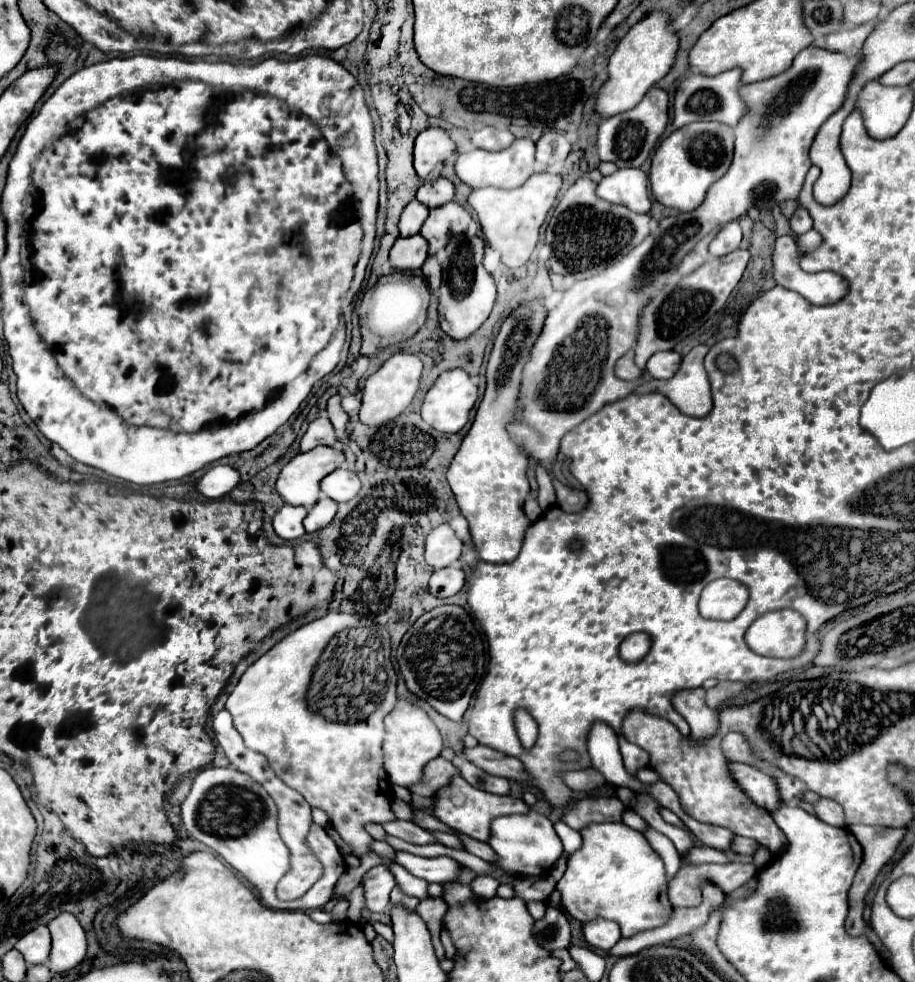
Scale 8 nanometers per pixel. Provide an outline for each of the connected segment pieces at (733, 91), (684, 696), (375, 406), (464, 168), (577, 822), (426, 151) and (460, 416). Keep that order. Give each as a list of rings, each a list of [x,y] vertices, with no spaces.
[[[730,69],[716,77],[704,77],[700,73],[688,75],[678,85],[676,95],[674,95],[674,119],[672,119],[674,129],[680,129],[694,121],[718,121],[718,123],[734,127],[746,111],[746,105],[738,95],[740,75],[742,75],[740,69]]]
[[[690,689],[680,691],[674,697],[674,709],[688,721],[690,735],[698,739],[708,739],[718,733],[720,713],[716,709],[710,709],[704,699],[704,689]]]
[[[412,353],[392,355],[374,375],[370,375],[366,379],[360,421],[366,425],[382,425],[384,421],[390,421],[396,415],[404,413],[404,409],[412,403],[412,399],[418,391],[420,375],[422,375],[422,361],[416,355],[412,355]]]
[[[516,139],[508,149],[498,151],[498,153],[474,149],[470,153],[458,155],[454,171],[458,179],[470,185],[472,189],[490,187],[490,185],[498,189],[516,189],[534,173],[534,143],[530,139]]]
[[[584,797],[564,813],[562,821],[580,831],[588,827],[588,823],[622,821],[622,811],[624,805],[618,797]]]
[[[424,129],[414,145],[414,169],[426,179],[434,169],[456,155],[456,143],[444,129]]]
[[[462,369],[446,371],[426,393],[422,419],[442,433],[458,433],[478,399],[478,387]]]

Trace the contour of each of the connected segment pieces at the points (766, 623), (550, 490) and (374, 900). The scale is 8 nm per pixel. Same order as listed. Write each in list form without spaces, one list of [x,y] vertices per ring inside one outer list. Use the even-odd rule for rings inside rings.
[[[792,609],[766,613],[748,629],[748,647],[758,655],[792,659],[804,653],[804,643],[804,617]]]
[[[542,465],[536,467],[536,479],[538,479],[538,485],[540,485],[540,489],[538,489],[538,503],[546,511],[546,509],[556,505],[554,485],[552,485],[552,479],[550,479],[550,473],[546,471],[546,467],[542,467]]]
[[[378,865],[366,871],[362,877],[362,885],[364,885],[366,907],[374,913],[386,913],[390,909],[390,891],[396,885],[386,865]]]

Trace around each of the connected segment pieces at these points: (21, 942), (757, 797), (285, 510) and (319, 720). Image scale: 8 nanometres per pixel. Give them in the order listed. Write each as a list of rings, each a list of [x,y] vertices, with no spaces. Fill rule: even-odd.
[[[44,925],[34,927],[22,939],[18,939],[16,949],[24,955],[28,965],[40,965],[48,961],[50,953],[50,931]]]
[[[734,763],[730,765],[730,773],[734,781],[742,787],[742,791],[758,805],[764,807],[766,811],[774,811],[780,807],[780,795],[776,787],[776,779],[762,773],[760,769],[746,765],[746,763]]]
[[[284,505],[276,517],[274,517],[274,531],[282,537],[282,539],[298,539],[306,533],[302,521],[306,517],[306,509],[304,507],[292,507],[292,505]]]
[[[326,613],[288,633],[254,661],[228,695],[224,709],[232,715],[234,727],[240,731],[244,743],[262,753],[274,773],[312,807],[324,809],[354,855],[360,855],[370,851],[372,843],[364,825],[396,819],[388,807],[390,787],[382,765],[382,719],[394,705],[396,671],[390,661],[388,627],[356,613]]]

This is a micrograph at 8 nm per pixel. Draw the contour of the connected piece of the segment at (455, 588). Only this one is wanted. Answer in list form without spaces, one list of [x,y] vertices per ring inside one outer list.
[[[444,567],[434,571],[430,579],[430,593],[436,597],[450,597],[456,595],[466,581],[466,573],[460,567]]]

